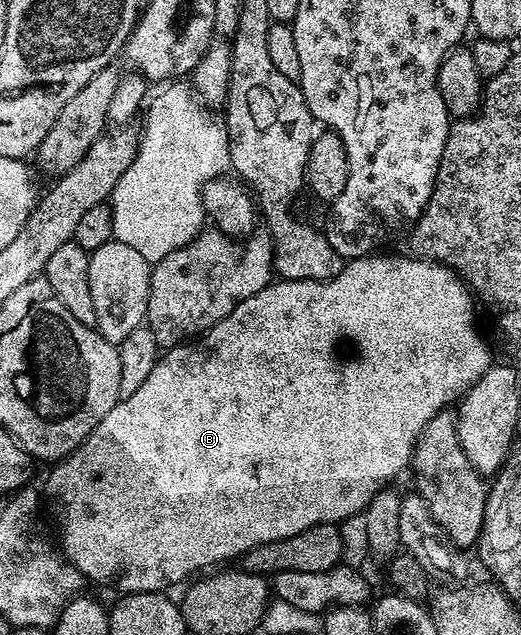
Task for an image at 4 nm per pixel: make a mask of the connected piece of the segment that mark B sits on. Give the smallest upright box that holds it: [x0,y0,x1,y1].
[47,254,493,595]

